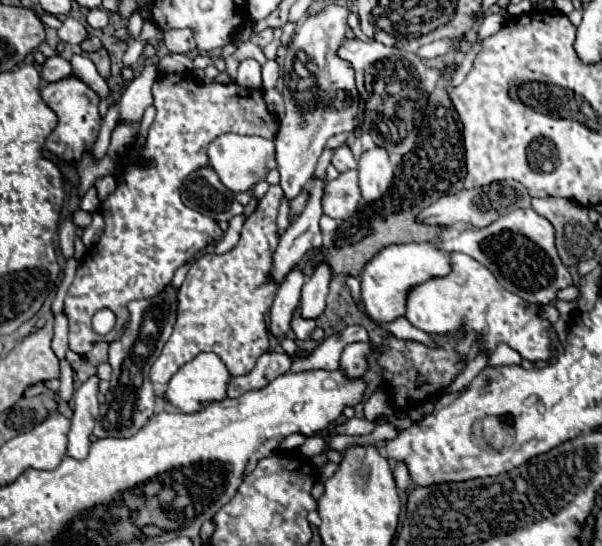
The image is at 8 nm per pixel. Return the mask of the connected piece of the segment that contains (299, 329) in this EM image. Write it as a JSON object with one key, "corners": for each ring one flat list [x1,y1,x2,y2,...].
{"corners":[[298,312,294,314,294,318,292,318,292,330,294,330,294,334,296,334,298,340,310,340,314,328,316,328,314,320,304,320,304,318,298,316]]}

